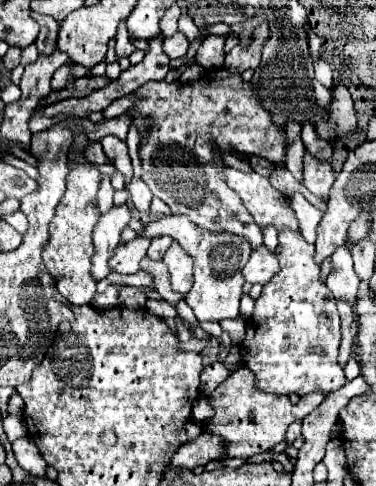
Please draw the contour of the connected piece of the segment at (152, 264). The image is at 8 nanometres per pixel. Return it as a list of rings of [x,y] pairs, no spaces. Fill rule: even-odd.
[[[143,258],[141,260],[141,268],[147,270],[153,276],[155,282],[155,290],[163,296],[163,300],[167,300],[171,306],[175,306],[179,302],[179,298],[183,298],[181,294],[173,292],[169,286],[169,274],[167,274],[167,266],[161,260],[151,260],[151,258]]]

